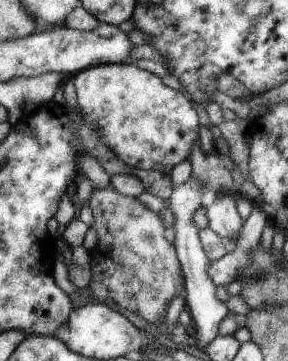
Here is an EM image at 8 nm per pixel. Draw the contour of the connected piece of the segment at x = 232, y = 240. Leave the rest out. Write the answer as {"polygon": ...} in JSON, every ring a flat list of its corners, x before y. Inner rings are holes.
{"polygon":[[217,194,213,205,206,207,208,228,221,237,229,252,235,249,236,241,245,227,235,199,233,194]]}

